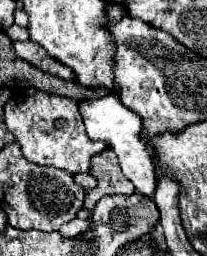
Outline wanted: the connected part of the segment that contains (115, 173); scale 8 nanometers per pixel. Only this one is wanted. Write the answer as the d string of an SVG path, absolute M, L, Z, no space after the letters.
M105 148L103 152L99 152L91 158L89 174L97 178L97 186L91 192L87 192L87 196L85 196L87 210L93 210L97 200L101 200L105 194L131 194L131 192L135 192L131 180L127 180L123 176L117 156L111 148Z

